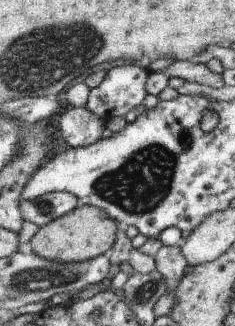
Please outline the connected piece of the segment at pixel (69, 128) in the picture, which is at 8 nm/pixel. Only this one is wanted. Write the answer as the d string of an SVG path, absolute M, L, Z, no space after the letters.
M87 107L67 108L58 117L59 134L67 148L87 148L99 142L105 124Z

